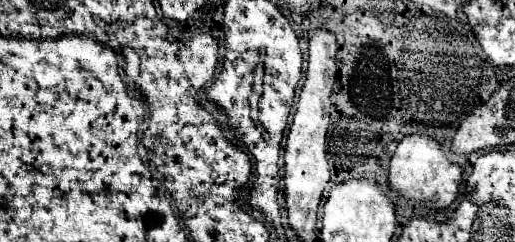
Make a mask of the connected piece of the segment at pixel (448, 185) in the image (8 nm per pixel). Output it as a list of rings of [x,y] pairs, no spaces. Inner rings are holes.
[[[415,131],[401,139],[395,155],[391,157],[389,185],[397,189],[403,197],[413,201],[415,205],[421,203],[427,209],[447,209],[459,193],[461,175],[463,169],[447,159],[441,145],[431,135],[423,131]]]

